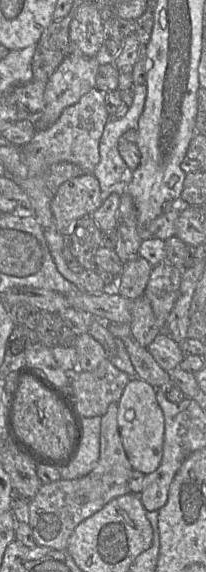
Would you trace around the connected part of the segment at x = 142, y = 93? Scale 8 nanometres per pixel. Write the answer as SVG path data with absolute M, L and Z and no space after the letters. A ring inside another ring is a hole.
M146 84L134 85L134 100L127 114L120 119L109 119L104 127L99 143L100 160L93 175L97 178L102 192L102 200L109 197L119 187L120 181L130 176L131 170L118 151L118 141L130 130L138 130L138 121L143 112L147 96Z

